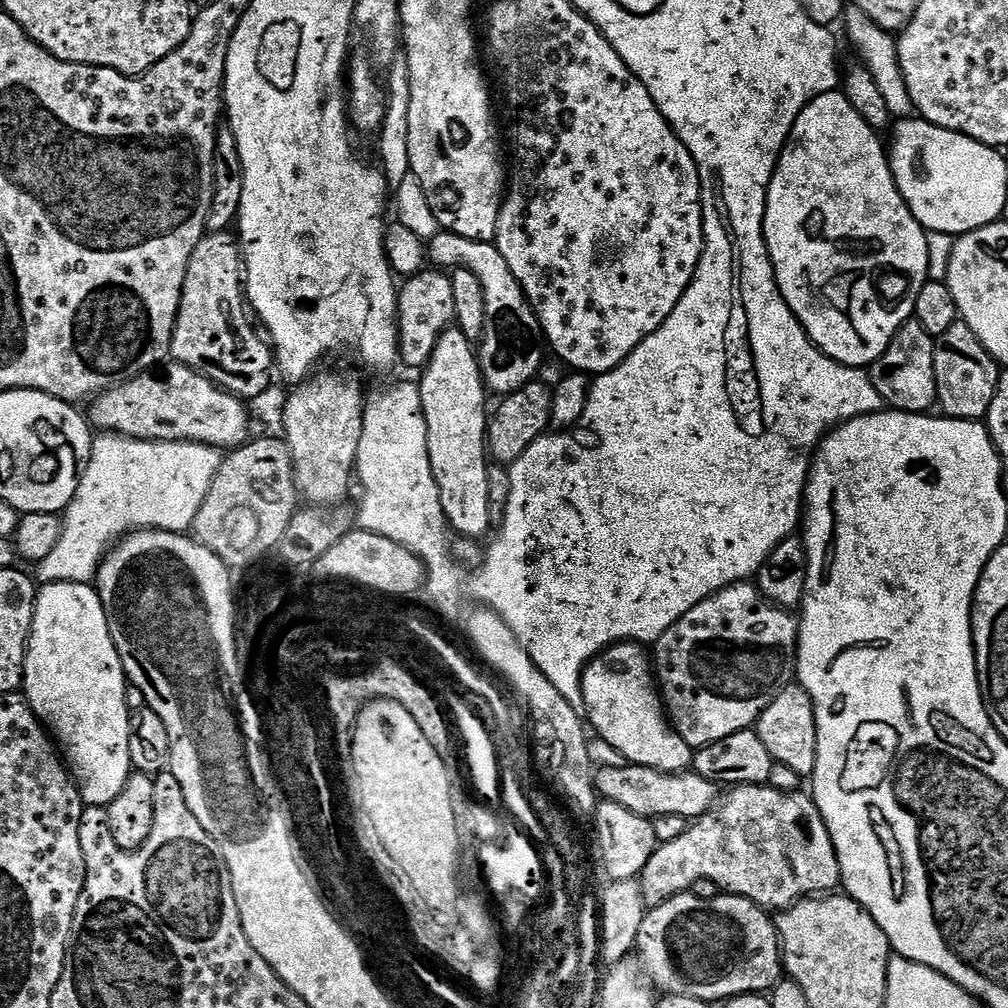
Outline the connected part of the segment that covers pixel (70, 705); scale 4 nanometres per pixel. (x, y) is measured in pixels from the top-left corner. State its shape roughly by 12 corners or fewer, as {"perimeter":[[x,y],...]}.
{"perimeter":[[92,584],[36,593],[22,695],[89,808],[134,771]]}

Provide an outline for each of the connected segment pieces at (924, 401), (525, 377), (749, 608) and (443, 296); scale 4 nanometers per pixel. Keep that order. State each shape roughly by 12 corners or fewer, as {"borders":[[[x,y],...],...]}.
{"borders":[[[915,318],[870,366],[889,409],[937,403],[935,339]],[[441,230],[427,259],[484,295],[480,375],[503,398],[533,383],[546,341],[506,258]],[[752,582],[654,645],[695,750],[749,731],[796,675],[799,619]],[[423,270],[399,285],[399,363],[423,370],[453,327],[451,275]]]}

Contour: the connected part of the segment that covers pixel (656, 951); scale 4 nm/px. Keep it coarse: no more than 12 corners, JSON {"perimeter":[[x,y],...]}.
{"perimeter":[[681,894],[635,951],[664,996],[727,1002],[782,976],[773,917]]}

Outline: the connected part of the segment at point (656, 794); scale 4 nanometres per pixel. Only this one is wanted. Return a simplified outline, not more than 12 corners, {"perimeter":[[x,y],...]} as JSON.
{"perimeter":[[596,768],[597,793],[634,814],[704,816],[718,785],[691,770]]}

